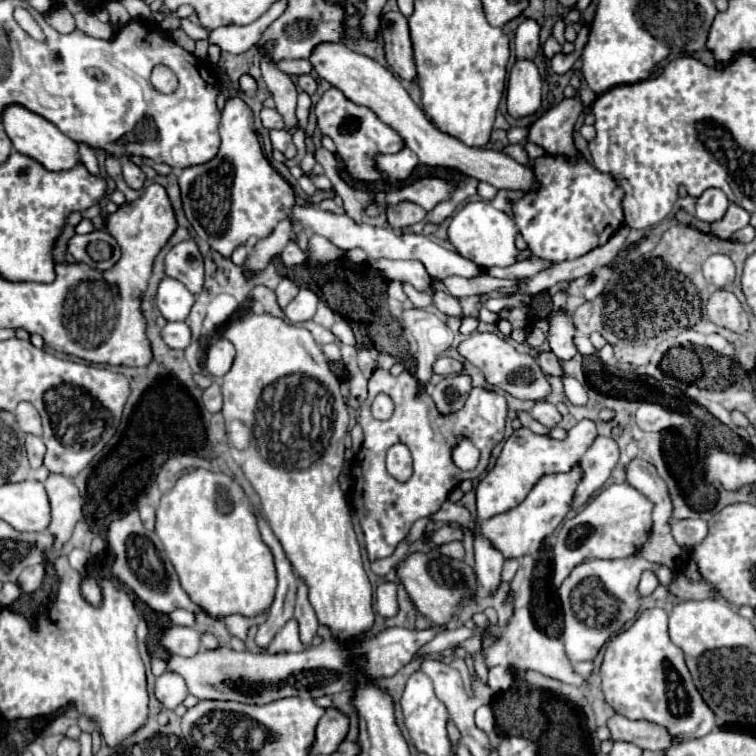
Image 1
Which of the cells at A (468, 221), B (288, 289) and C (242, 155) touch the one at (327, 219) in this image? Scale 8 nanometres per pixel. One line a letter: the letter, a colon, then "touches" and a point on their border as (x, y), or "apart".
A: touches (466, 257)
B: apart
C: touches (291, 210)

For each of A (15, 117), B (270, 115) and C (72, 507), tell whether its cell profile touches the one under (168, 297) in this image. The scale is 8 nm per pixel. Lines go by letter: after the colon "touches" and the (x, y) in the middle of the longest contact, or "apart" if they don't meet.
A: apart
B: apart
C: apart

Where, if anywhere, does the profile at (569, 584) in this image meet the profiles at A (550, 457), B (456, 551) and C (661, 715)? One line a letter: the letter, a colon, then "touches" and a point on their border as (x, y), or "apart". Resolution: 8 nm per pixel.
A: apart
B: apart
C: touches (619, 632)

